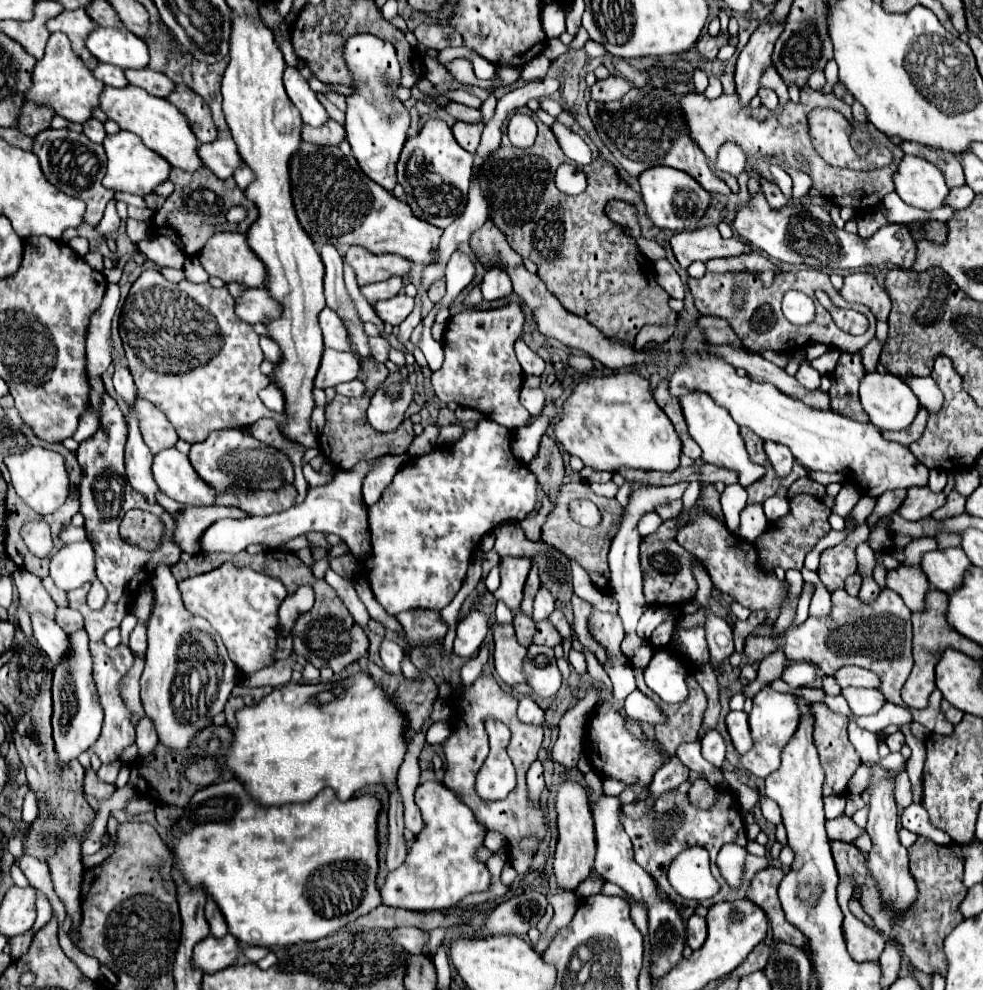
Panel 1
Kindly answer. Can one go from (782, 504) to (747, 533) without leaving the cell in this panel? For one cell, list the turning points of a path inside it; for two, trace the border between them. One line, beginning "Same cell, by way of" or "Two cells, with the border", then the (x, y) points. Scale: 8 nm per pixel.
Two cells, with the border (762, 502), (765, 515), (767, 516), (767, 518), (770, 519), (770, 521)

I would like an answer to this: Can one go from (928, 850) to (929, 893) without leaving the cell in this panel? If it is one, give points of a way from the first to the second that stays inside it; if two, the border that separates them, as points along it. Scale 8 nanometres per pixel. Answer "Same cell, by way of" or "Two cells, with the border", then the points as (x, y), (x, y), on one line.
Same cell, by way of (930, 872)

